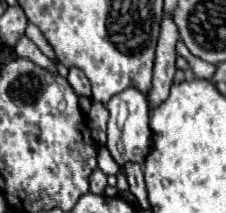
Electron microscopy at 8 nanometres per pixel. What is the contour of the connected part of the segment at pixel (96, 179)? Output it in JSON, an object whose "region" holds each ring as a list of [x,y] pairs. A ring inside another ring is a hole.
{"region":[[[94,169],[92,175],[90,175],[90,191],[92,191],[94,195],[104,195],[106,185],[108,185],[106,175],[104,175],[100,169]]]}

